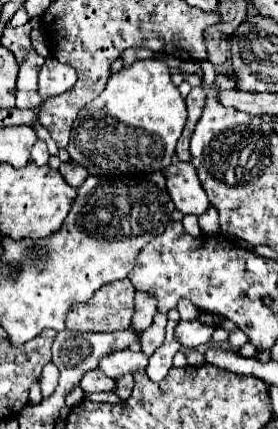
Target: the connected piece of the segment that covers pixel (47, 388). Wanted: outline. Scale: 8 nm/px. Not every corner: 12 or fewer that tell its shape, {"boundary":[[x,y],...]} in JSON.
{"boundary":[[47,362],[39,378],[43,398],[55,392],[59,370]]}

